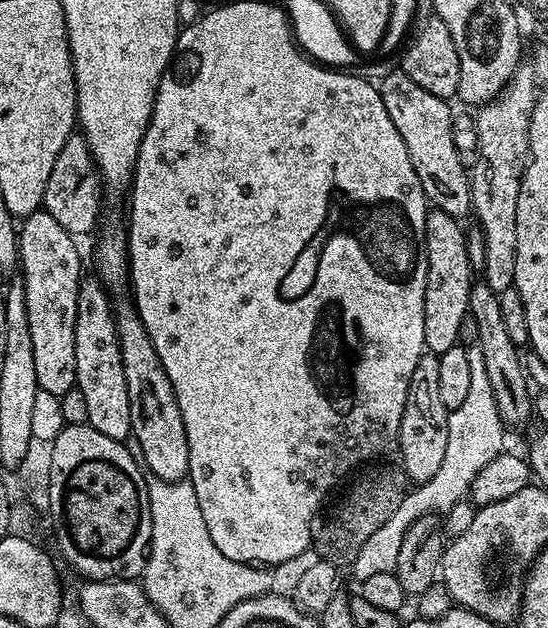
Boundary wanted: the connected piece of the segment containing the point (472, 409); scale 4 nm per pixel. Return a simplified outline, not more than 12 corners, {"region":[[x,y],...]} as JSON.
{"region":[[469,348],[470,388],[449,412],[446,455],[429,481],[359,548],[357,582],[394,573],[422,516],[469,496],[505,452],[486,362]]}

